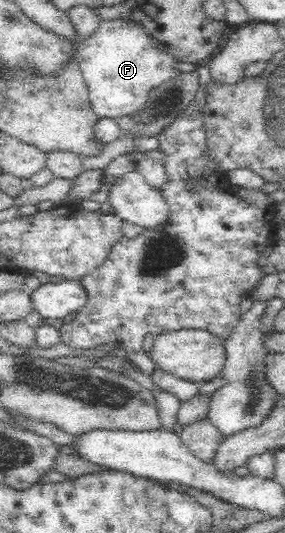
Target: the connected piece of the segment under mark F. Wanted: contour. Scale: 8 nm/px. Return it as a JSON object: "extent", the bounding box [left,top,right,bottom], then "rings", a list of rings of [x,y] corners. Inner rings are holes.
{"extent":[73,19,181,119],"rings":[[[124,19],[100,20],[98,28],[87,37],[80,38],[77,43],[73,60],[79,64],[82,76],[88,87],[89,101],[97,117],[115,119],[122,115],[140,110],[146,102],[148,93],[162,81],[179,74],[175,65],[181,61],[174,60],[170,55],[158,51],[154,47],[151,36],[135,24],[127,23]]]}

